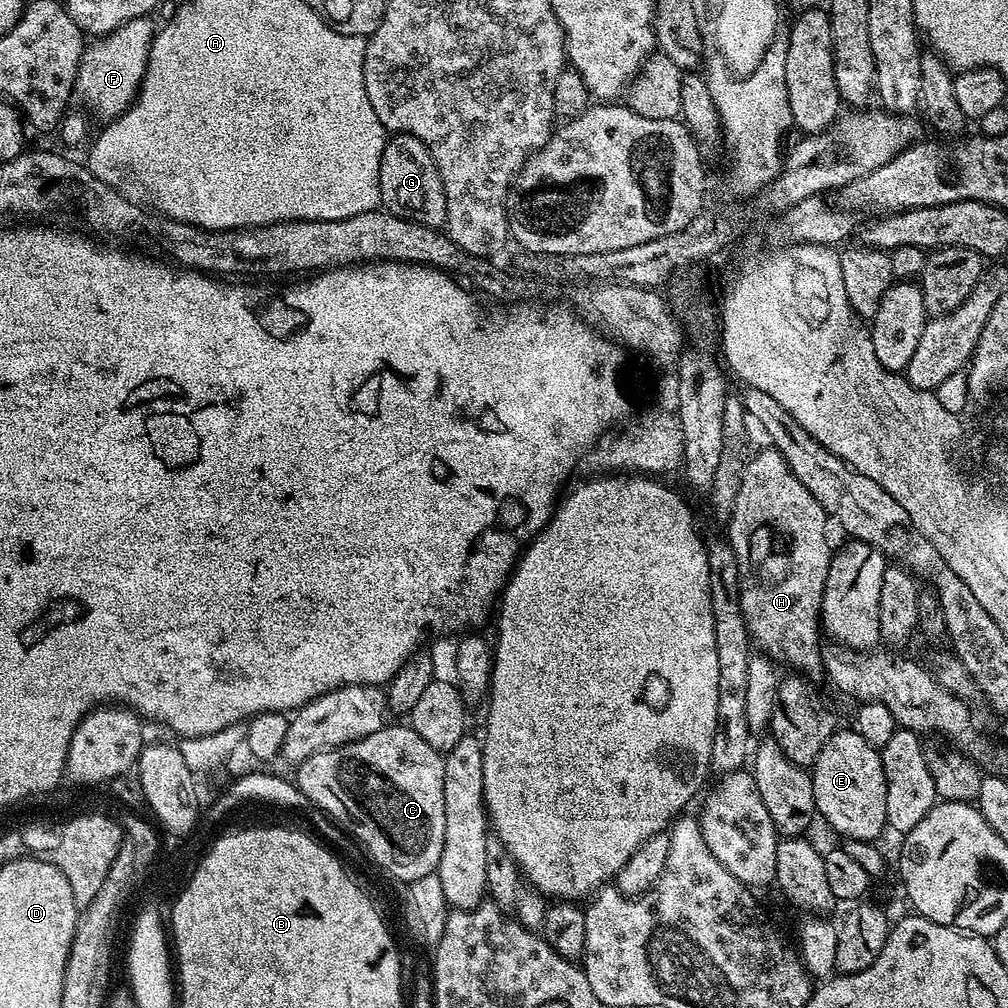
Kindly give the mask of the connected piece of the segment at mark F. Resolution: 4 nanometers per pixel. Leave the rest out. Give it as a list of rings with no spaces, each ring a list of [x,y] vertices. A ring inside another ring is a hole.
[[[149,17],[130,19],[128,23],[93,41],[82,55],[74,92],[77,97],[79,95],[90,107],[102,114],[103,119],[115,119],[120,116],[139,92],[148,65],[152,39],[156,33],[150,21]]]

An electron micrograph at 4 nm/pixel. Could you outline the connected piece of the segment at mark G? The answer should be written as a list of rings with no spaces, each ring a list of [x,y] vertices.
[[[397,132],[389,135],[384,142],[382,162],[378,166],[380,199],[383,207],[404,220],[443,229],[448,223],[446,190],[438,174],[438,166],[426,146],[414,134]]]

